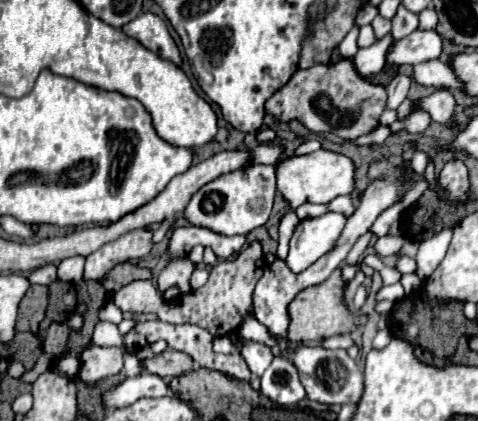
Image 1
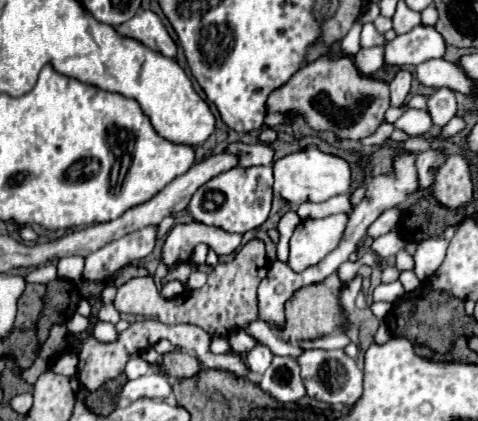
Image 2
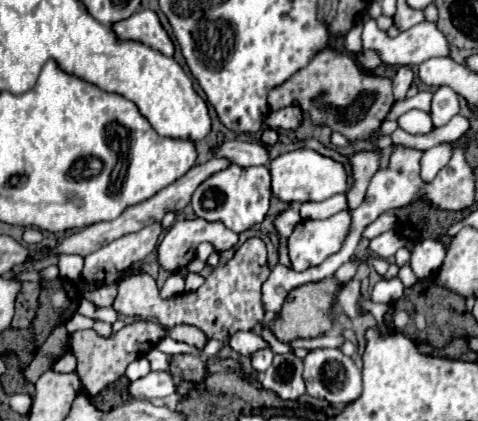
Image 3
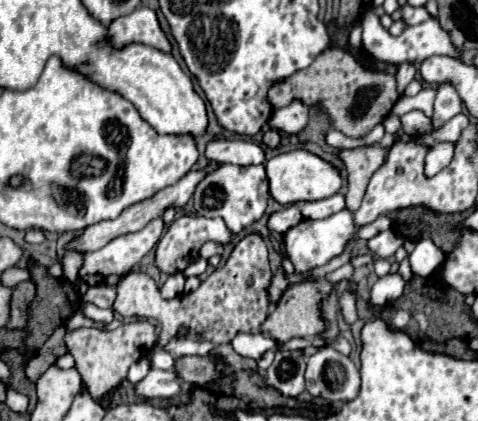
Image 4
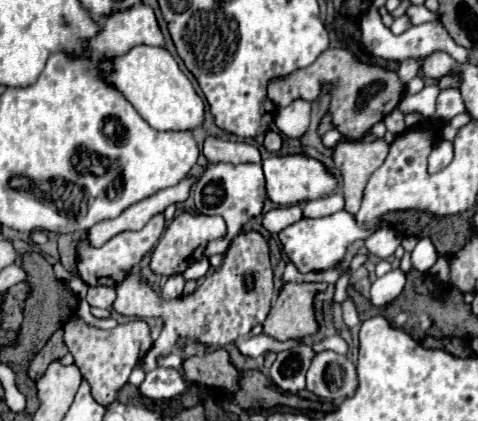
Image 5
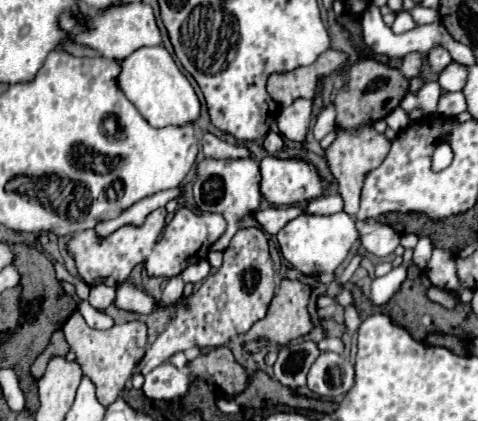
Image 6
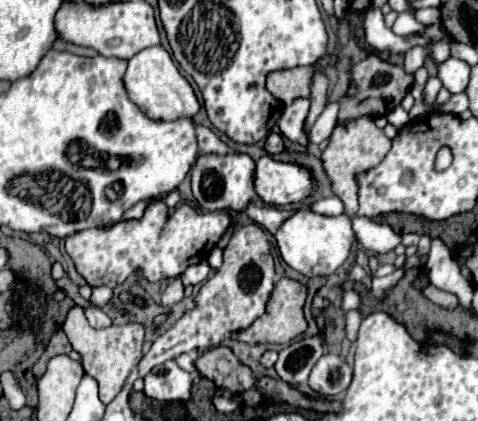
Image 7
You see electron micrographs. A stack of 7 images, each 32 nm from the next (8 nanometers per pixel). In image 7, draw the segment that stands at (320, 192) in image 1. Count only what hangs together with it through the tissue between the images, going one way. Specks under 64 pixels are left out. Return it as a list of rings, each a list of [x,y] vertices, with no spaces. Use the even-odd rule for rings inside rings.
[[[262,156],[256,162],[256,196],[268,206],[284,206],[304,200],[314,192],[314,180],[306,168],[276,162]]]

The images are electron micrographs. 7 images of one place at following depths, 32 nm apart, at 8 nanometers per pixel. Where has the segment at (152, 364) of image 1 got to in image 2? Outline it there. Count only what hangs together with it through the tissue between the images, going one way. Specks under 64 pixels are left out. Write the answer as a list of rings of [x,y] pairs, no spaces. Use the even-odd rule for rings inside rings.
[[[170,352],[164,354],[164,372],[170,380],[182,380],[188,376],[200,376],[202,364],[188,352]]]

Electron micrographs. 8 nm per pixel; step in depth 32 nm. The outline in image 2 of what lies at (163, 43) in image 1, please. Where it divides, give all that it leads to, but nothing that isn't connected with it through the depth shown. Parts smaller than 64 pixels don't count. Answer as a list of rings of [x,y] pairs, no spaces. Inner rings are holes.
[[[142,10],[142,14],[136,14],[132,20],[120,24],[120,28],[116,28],[116,30],[122,36],[134,38],[134,40],[142,42],[144,46],[148,46],[168,58],[174,58],[174,54],[176,54],[174,40],[170,38],[164,24],[152,10]]]

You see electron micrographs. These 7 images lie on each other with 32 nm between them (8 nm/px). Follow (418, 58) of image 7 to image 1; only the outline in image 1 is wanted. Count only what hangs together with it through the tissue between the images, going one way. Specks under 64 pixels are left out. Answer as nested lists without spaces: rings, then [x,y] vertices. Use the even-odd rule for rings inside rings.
[[[396,74],[394,80],[388,84],[388,108],[398,108],[410,90],[410,76]]]

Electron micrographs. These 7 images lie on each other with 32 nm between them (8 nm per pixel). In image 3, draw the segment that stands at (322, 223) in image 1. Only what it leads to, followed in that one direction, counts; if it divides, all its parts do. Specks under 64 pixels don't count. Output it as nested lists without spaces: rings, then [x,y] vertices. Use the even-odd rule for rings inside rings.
[[[350,210],[324,220],[302,220],[288,238],[292,270],[304,272],[312,266],[320,266],[328,256],[336,254],[350,232],[350,224]]]

